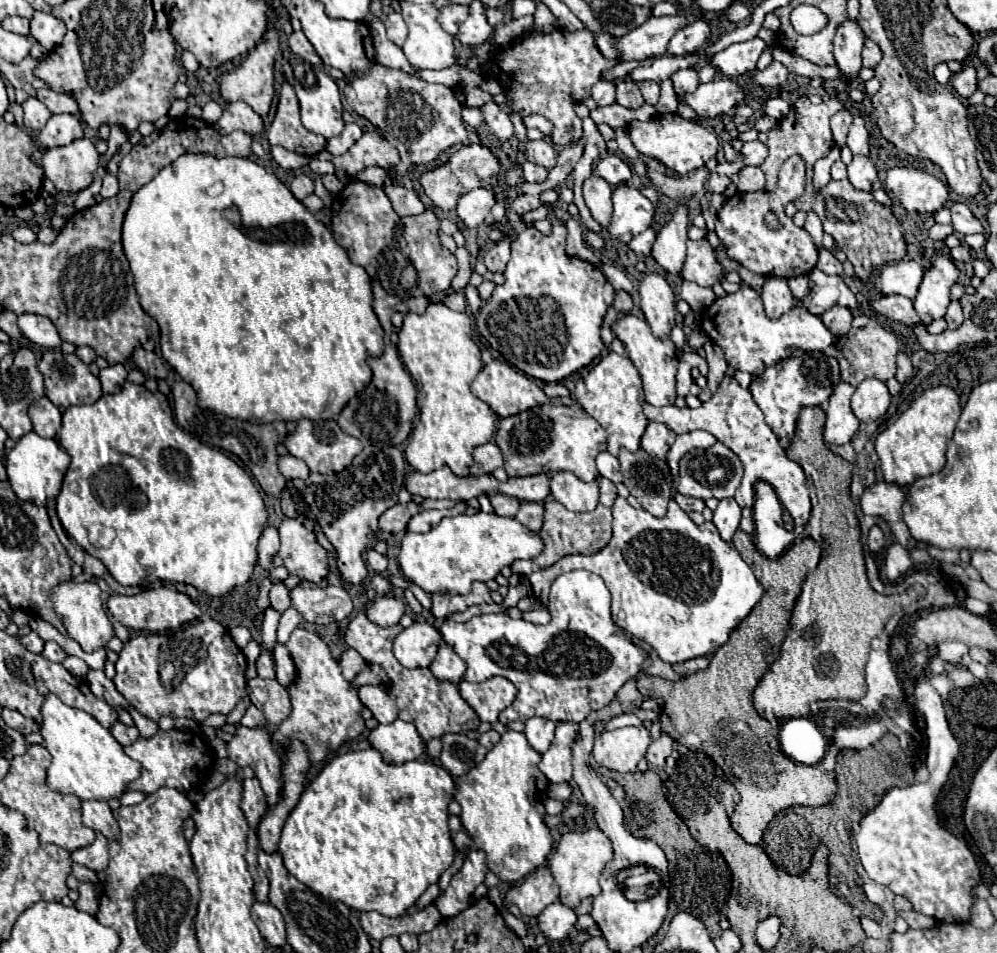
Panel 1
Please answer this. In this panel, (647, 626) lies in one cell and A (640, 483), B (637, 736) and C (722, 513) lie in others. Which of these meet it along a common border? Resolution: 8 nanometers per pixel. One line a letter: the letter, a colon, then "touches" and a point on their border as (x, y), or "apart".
A: touches (655, 515)
B: apart
C: touches (719, 533)

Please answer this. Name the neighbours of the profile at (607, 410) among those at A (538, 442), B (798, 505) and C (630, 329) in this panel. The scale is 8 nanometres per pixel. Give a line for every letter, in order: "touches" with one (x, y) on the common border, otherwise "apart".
A: touches (596, 421)
B: touches (645, 413)
C: touches (639, 374)

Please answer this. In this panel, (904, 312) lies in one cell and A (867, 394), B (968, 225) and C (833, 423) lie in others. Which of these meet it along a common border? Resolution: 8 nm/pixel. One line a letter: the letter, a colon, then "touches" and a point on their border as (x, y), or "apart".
A: apart
B: apart
C: apart

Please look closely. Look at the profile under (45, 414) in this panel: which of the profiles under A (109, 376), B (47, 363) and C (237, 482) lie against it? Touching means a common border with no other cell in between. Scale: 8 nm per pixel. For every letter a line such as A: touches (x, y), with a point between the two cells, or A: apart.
A: apart
B: touches (52, 403)
C: touches (61, 424)

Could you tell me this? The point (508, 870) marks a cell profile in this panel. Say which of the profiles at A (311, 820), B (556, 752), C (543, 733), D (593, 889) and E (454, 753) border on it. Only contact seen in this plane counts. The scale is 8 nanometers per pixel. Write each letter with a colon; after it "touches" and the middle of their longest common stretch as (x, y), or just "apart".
A: touches (455, 787)
B: touches (541, 771)
C: touches (530, 745)
D: touches (550, 851)
E: touches (472, 766)

